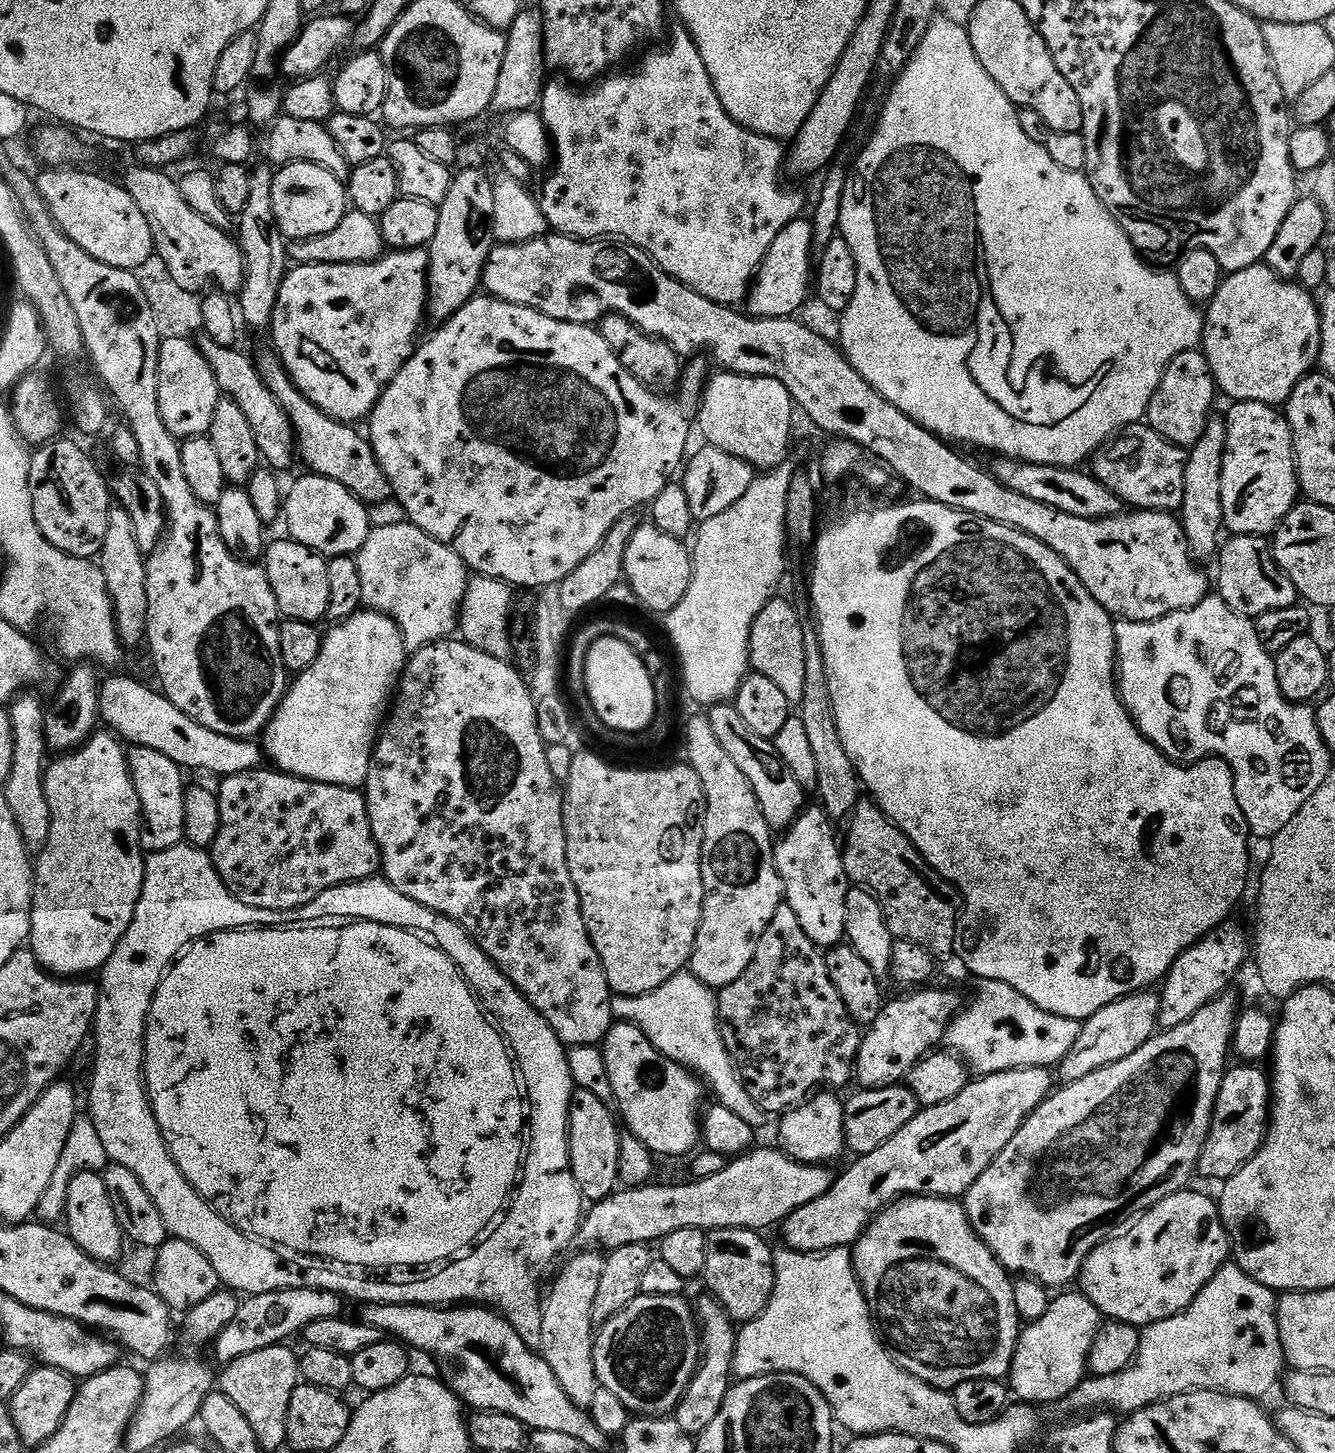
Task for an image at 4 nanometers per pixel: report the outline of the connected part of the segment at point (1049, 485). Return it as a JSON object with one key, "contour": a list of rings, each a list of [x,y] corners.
{"contour":[[[996,458],[993,461],[990,471],[996,479],[1002,482],[1002,486],[1014,490],[1014,494],[1023,494],[1026,498],[1034,498],[1034,502],[1046,502],[1046,506],[1054,506],[1054,510],[1074,514],[1074,518],[1105,520],[1111,516],[1119,516],[1125,511],[1124,501],[1118,498],[1118,494],[1114,494],[1114,490],[1106,490],[1106,486],[1102,486],[1102,482],[1098,482],[1095,476],[1079,467],[1058,468],[1041,464],[1027,464],[1021,460],[1007,458]]]}

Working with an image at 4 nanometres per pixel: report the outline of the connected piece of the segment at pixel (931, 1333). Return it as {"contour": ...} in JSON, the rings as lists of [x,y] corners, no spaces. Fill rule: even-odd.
{"contour":[[[906,1196],[889,1204],[862,1233],[851,1254],[875,1327],[899,1368],[941,1390],[971,1380],[1004,1380],[1011,1373],[1022,1331],[1014,1306],[1014,1280],[980,1241],[959,1199]]]}

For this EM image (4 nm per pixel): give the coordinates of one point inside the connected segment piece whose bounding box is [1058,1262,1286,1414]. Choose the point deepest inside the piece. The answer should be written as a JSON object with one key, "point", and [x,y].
{"point":[1227,1340]}

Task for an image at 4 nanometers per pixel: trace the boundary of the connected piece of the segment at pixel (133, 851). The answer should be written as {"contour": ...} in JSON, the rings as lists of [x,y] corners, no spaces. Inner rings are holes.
{"contour":[[[108,730],[97,731],[82,747],[74,752],[61,755],[47,765],[44,773],[44,789],[50,802],[50,838],[34,864],[34,887],[32,889],[32,934],[30,951],[38,958],[40,967],[45,972],[61,978],[84,978],[89,974],[99,973],[105,962],[114,954],[116,947],[122,942],[130,922],[134,918],[134,910],[140,901],[144,885],[144,861],[146,853],[140,847],[142,831],[142,813],[140,811],[140,790],[136,786],[136,777],[132,774],[132,766],[128,762],[128,752],[119,736]]]}

